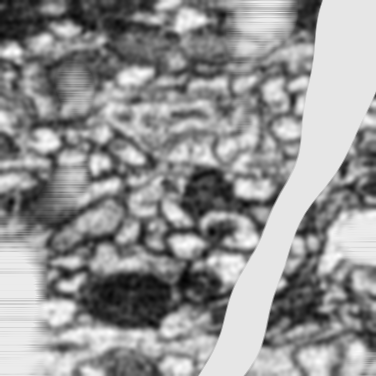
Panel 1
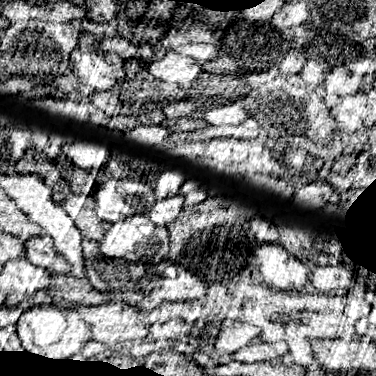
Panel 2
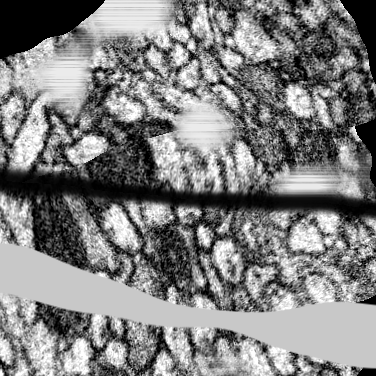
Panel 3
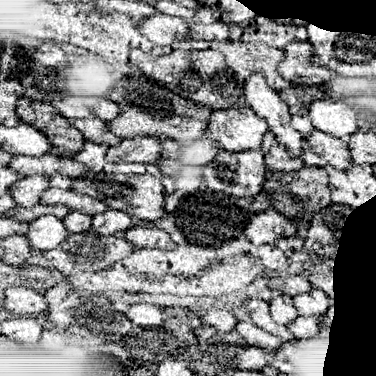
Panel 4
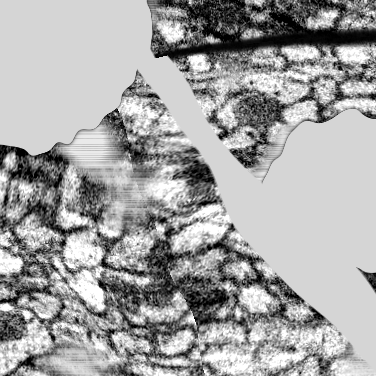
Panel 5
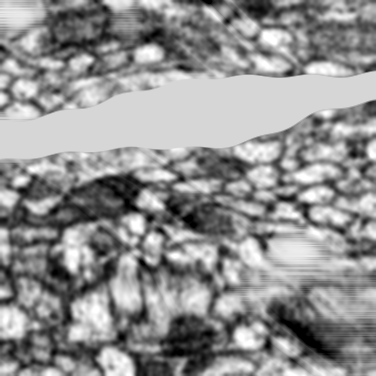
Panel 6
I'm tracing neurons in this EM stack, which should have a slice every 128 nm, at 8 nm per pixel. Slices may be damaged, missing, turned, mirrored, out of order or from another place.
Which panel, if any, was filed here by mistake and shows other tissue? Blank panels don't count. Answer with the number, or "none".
none

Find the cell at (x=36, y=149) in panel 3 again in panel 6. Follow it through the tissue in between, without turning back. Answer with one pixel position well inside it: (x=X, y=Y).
(x=118, y=367)

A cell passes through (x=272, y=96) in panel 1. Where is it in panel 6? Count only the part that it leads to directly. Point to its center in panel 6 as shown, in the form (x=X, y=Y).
(x=24, y=89)

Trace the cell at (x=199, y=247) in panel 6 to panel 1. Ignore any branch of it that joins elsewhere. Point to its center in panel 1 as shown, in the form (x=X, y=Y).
(x=131, y=231)

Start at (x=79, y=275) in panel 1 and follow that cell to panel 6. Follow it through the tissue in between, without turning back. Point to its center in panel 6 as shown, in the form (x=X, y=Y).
(x=233, y=309)

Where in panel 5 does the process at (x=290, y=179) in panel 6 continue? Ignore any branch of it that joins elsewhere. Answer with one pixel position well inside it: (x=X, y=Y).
(x=374, y=107)

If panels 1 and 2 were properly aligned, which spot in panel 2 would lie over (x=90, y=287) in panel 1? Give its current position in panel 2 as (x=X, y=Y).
(x=259, y=234)

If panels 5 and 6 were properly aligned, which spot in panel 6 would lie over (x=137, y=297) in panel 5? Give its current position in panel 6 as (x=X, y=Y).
(x=163, y=374)

